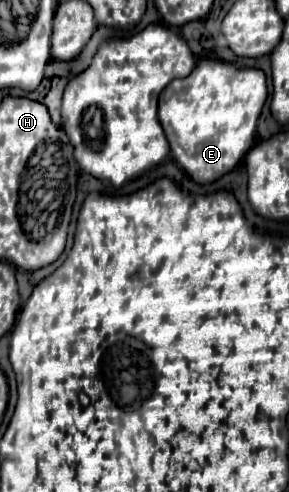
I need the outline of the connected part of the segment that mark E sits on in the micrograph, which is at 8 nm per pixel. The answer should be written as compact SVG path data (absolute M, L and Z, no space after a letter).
M218 57L200 59L188 77L172 79L166 85L166 89L160 93L158 119L170 141L174 159L180 163L180 167L186 169L186 173L196 183L212 183L220 179L224 173L232 171L236 163L248 153L250 145L254 145L256 141L256 123L266 97L268 97L268 89L266 89L264 71L248 69L248 67L240 69L234 63L222 61Z

